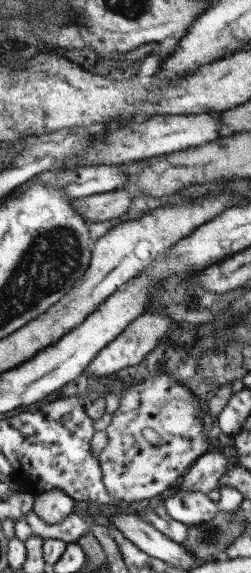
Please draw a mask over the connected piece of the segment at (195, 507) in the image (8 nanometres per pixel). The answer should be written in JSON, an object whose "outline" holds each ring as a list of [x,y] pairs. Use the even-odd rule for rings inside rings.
{"outline":[[[180,492],[162,501],[168,515],[185,526],[198,525],[214,517],[217,508],[207,495],[199,492]]]}

